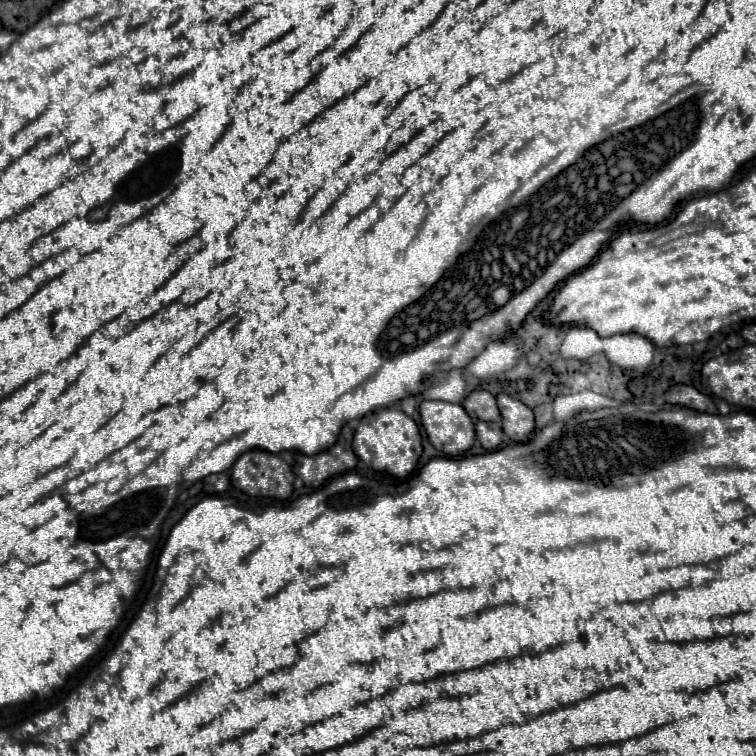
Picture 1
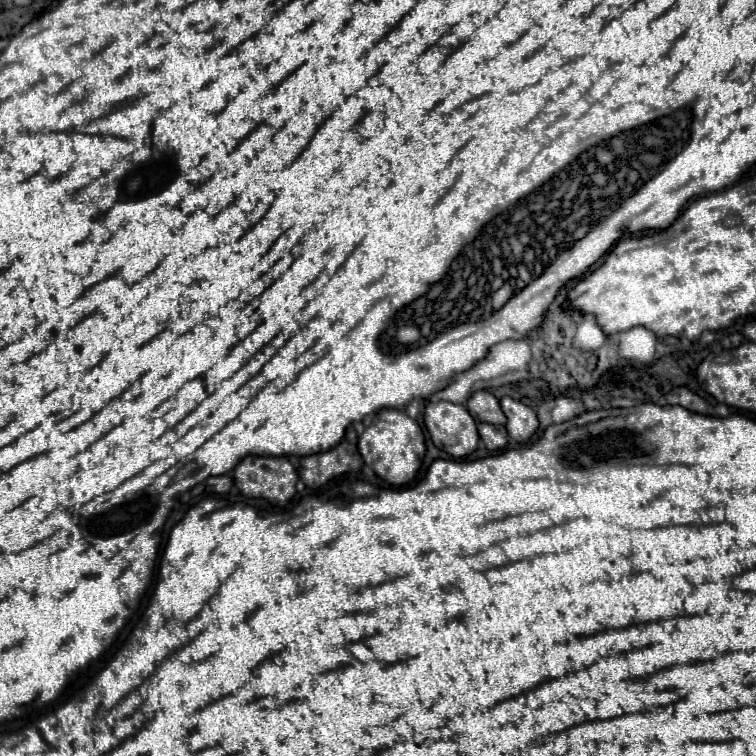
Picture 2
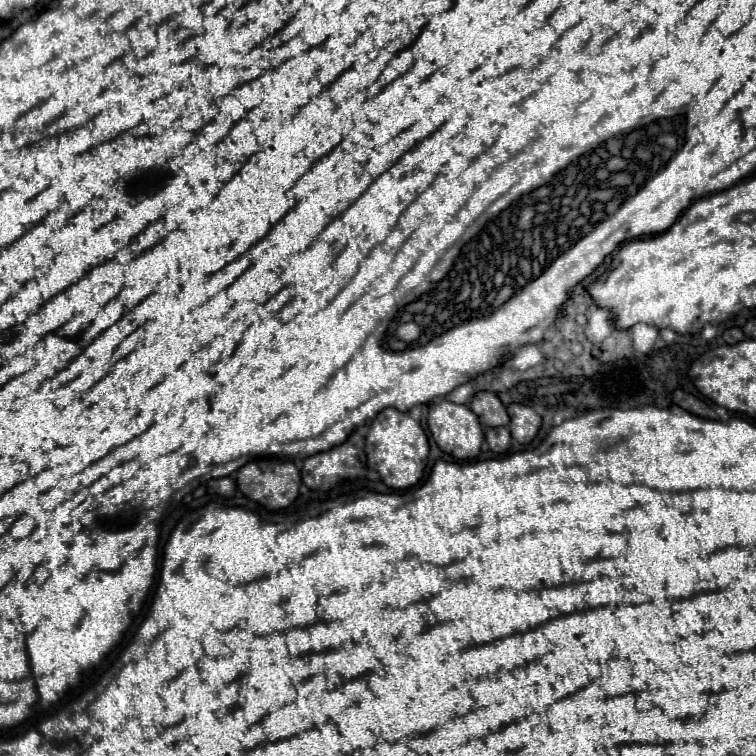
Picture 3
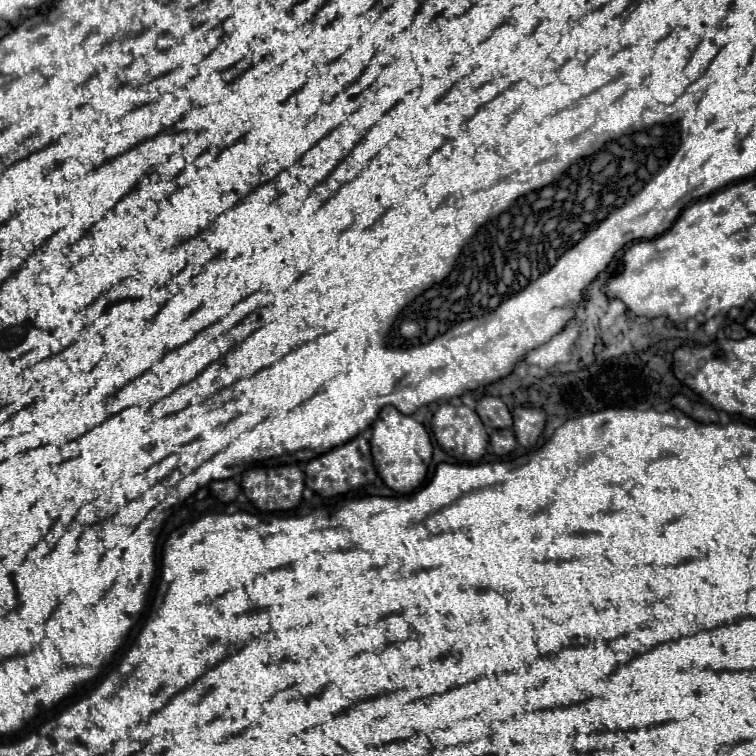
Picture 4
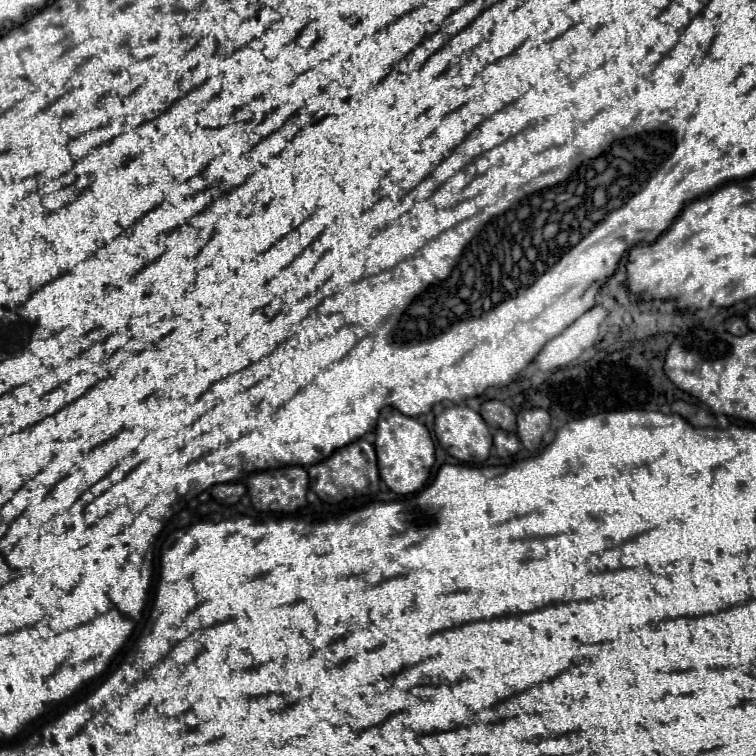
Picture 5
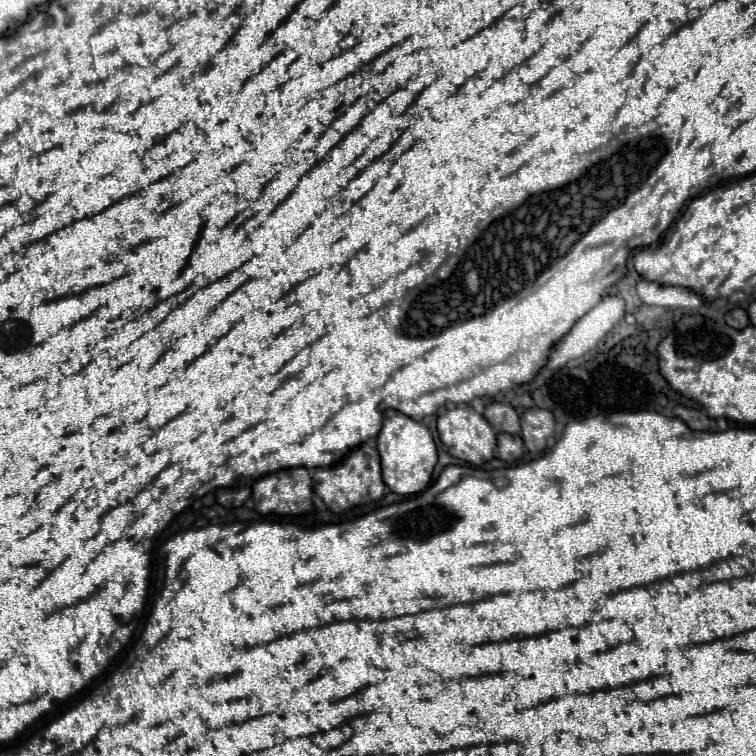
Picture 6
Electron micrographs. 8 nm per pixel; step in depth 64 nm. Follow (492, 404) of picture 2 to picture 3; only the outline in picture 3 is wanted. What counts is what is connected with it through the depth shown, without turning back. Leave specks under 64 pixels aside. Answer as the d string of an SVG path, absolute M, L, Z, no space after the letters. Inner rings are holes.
M476 392L474 400L470 402L470 410L478 416L478 420L484 428L496 428L496 426L510 424L510 416L508 416L504 404L492 392Z

